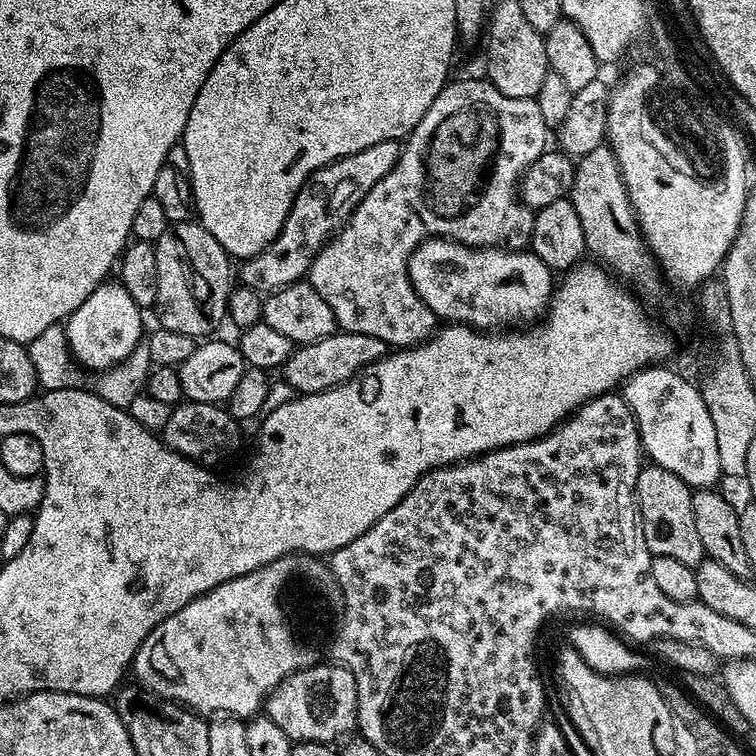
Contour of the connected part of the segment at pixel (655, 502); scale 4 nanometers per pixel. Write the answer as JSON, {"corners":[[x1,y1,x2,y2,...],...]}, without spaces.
{"corners":[[649,463,641,467,636,483,636,507,640,510,640,525,646,538,646,546,653,556,674,558,677,562,686,562,686,566,695,568,705,560,702,537,694,526,693,489,689,488,678,474,662,470,662,466]]}

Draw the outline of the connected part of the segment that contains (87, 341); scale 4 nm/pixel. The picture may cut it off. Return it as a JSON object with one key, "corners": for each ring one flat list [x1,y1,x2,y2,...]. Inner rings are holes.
{"corners":[[118,282,99,284,94,294,90,294,90,298,73,311,64,324,72,359,81,369,92,368,93,373,104,372,122,362,142,343,146,327,140,316,143,316,142,309]]}

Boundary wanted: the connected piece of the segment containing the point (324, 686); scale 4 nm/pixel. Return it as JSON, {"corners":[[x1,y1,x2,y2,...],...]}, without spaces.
{"corners":[[313,662,290,674,274,691,268,693,268,699,264,702,263,711,294,742,305,740,332,744,336,740,343,741,357,731,358,690,354,674,339,662,328,664]]}

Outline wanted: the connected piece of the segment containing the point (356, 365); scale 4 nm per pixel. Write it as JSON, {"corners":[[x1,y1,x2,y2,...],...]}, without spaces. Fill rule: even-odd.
{"corners":[[337,330,318,342,301,344,291,354,282,369,282,379,292,387,293,393,309,396,337,388,352,376,357,376,366,366,381,360,390,351,382,338,370,338,370,334,354,334]]}

